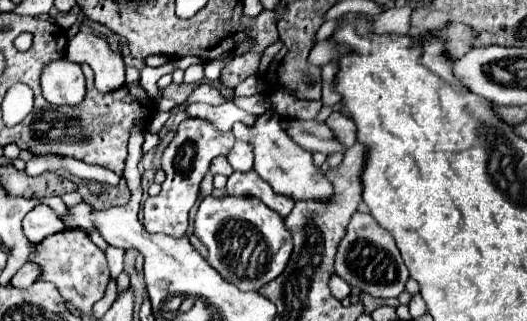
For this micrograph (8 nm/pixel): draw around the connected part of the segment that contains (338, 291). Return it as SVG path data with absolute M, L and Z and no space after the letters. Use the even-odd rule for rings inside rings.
M331 275L331 279L329 279L329 289L331 289L331 293L333 293L333 297L335 299L345 299L345 297L349 297L349 291L351 291L351 287L341 279L341 277L337 277L337 275Z

